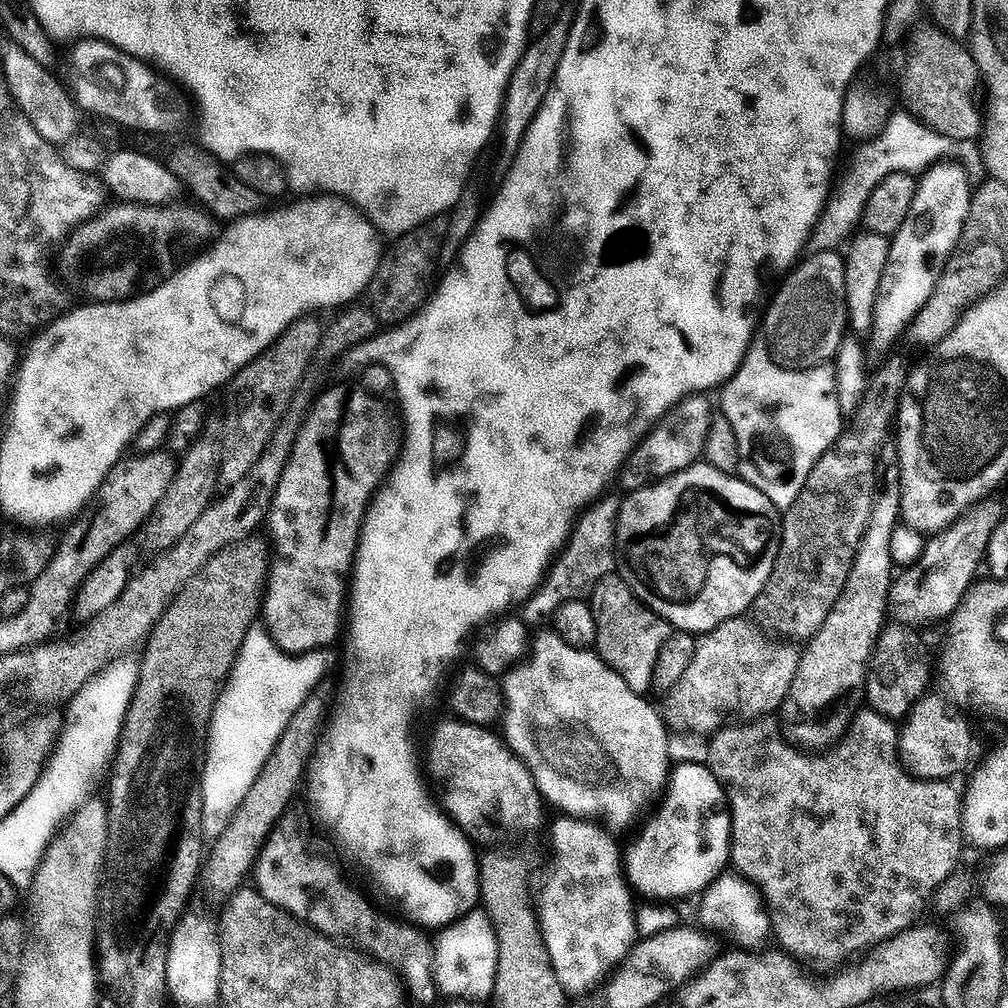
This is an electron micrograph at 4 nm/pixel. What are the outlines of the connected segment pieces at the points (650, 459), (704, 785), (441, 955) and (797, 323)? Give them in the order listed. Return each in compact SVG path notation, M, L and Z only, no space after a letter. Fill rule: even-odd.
M697 394L681 400L655 428L649 431L648 435L640 441L636 451L628 458L619 473L619 483L624 483L628 490L647 488L649 484L657 483L682 470L694 467L701 463L706 446L706 438L710 434L710 426L714 409L708 401L709 397L704 394Z
M707 763L675 765L663 793L664 805L644 824L636 841L626 848L626 880L635 891L649 896L649 901L684 900L687 896L699 897L730 864L732 854L732 814L728 798L718 778Z
M483 911L465 915L455 924L445 927L440 944L435 947L435 985L448 998L473 998L490 996L496 987L497 938L491 920Z
M839 251L823 253L822 258L812 254L787 273L788 281L777 290L768 313L762 316L763 339L777 364L783 364L785 368L792 368L795 372L805 372L811 368L825 367L836 360L840 348L846 344L844 335L849 335L850 332L844 262L845 257Z

